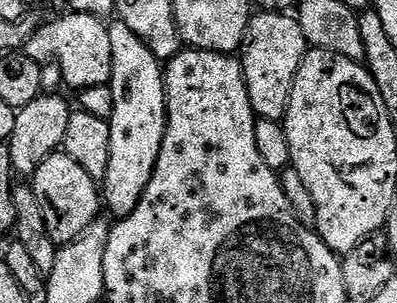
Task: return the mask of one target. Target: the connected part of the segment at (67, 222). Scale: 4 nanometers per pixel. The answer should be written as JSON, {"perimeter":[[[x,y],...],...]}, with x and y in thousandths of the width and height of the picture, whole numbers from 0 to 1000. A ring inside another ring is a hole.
{"perimeter":[[[126,508],[103,541],[103,554],[93,554],[83,581],[83,611],[93,660],[103,660],[103,713],[113,713],[113,752],[123,752],[123,779],[144,805],[166,805],[186,785],[204,782],[214,752],[224,752],[224,739],[252,716],[254,627],[242,591],[229,587],[224,568],[214,568],[214,554],[204,554],[204,541],[191,541],[169,508]]]}

